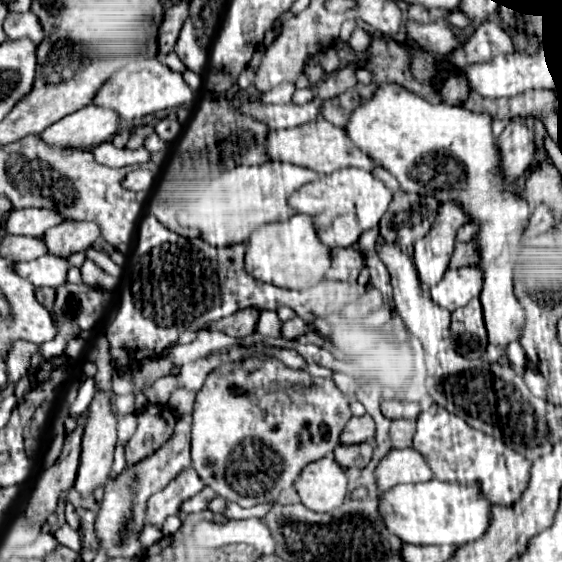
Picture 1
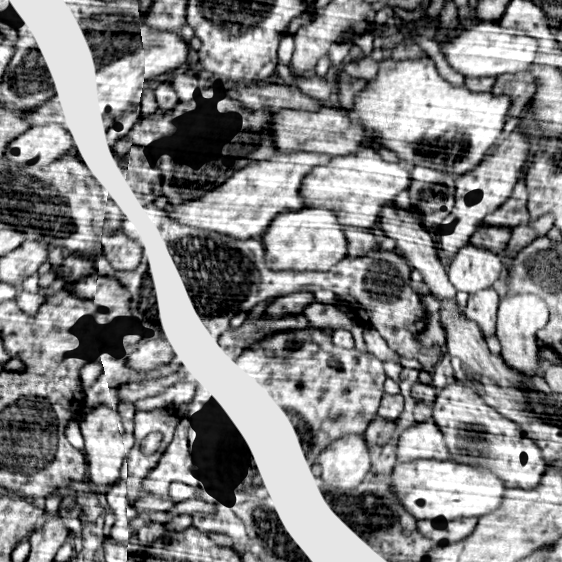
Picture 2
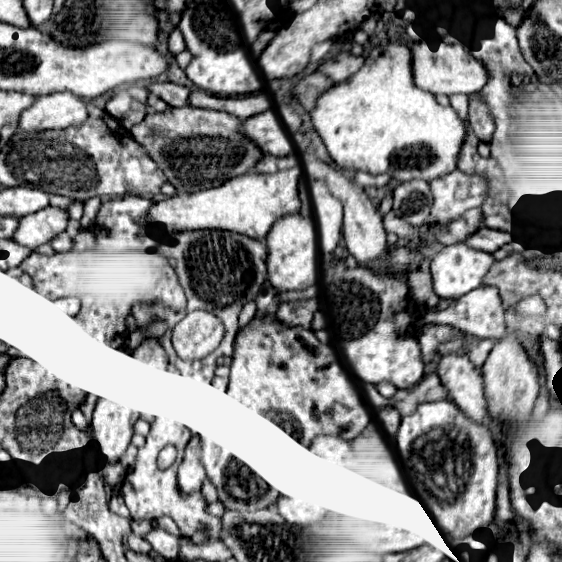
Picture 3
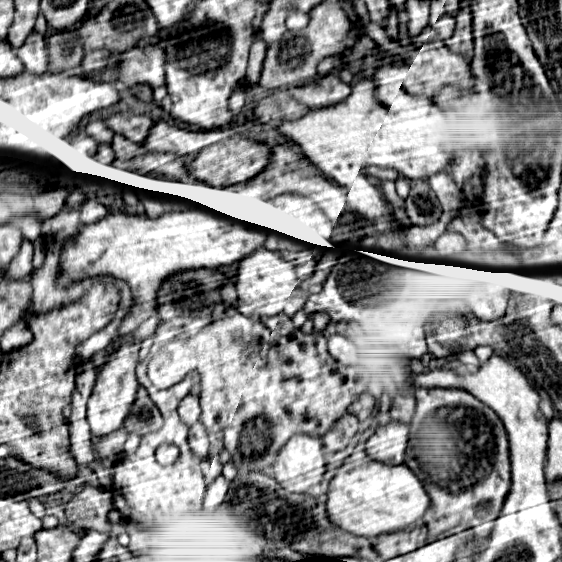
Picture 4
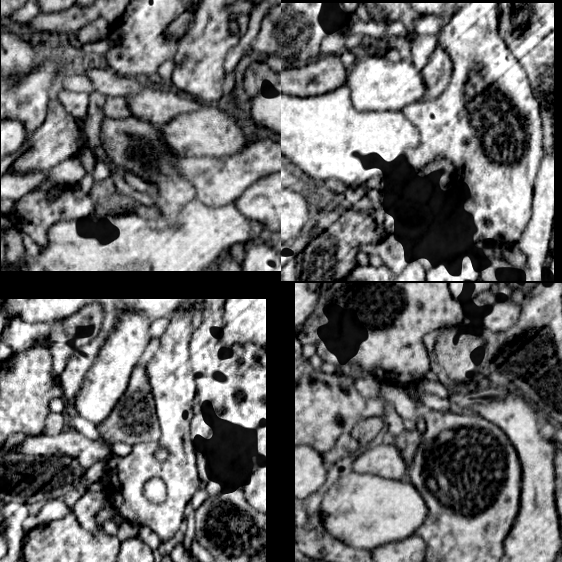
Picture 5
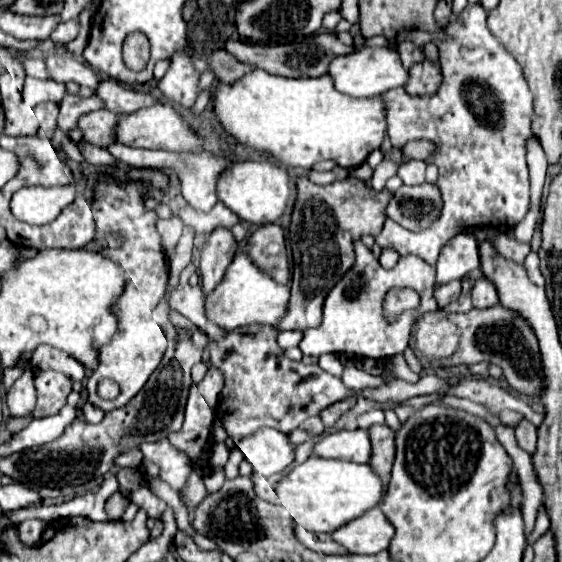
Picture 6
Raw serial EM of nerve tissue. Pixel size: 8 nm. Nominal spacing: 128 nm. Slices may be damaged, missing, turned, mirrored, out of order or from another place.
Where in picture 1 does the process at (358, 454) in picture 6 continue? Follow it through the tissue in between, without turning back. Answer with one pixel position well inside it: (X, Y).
(403, 466)

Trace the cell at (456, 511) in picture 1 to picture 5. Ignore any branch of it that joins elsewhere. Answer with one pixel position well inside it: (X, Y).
(364, 509)

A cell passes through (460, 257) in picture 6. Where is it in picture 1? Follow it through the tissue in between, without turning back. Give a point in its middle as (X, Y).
(459, 286)

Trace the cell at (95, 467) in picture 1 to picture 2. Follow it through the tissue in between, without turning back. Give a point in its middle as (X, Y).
(104, 443)

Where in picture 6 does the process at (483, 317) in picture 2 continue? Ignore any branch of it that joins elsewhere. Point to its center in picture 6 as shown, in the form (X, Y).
(484, 295)

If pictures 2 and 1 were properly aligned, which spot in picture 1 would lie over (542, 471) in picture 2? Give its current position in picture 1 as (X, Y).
(514, 496)

